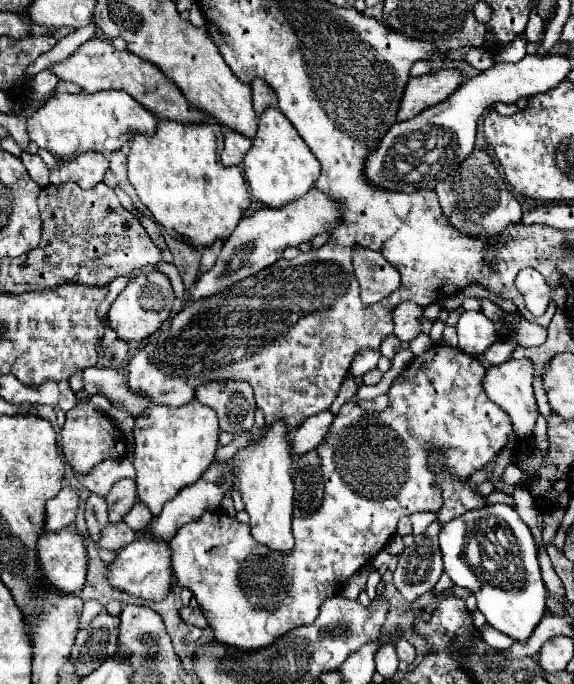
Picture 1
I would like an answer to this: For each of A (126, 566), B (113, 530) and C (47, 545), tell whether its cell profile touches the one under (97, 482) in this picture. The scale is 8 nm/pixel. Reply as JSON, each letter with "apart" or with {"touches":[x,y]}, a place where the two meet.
{"A":"apart","B":"apart","C":"apart"}

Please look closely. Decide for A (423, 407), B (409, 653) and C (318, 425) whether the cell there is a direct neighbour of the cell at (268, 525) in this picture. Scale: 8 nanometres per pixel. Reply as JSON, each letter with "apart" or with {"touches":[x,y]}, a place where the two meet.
{"A":{"touches":[269,547]},"B":"apart","C":{"touches":[289,446]}}

